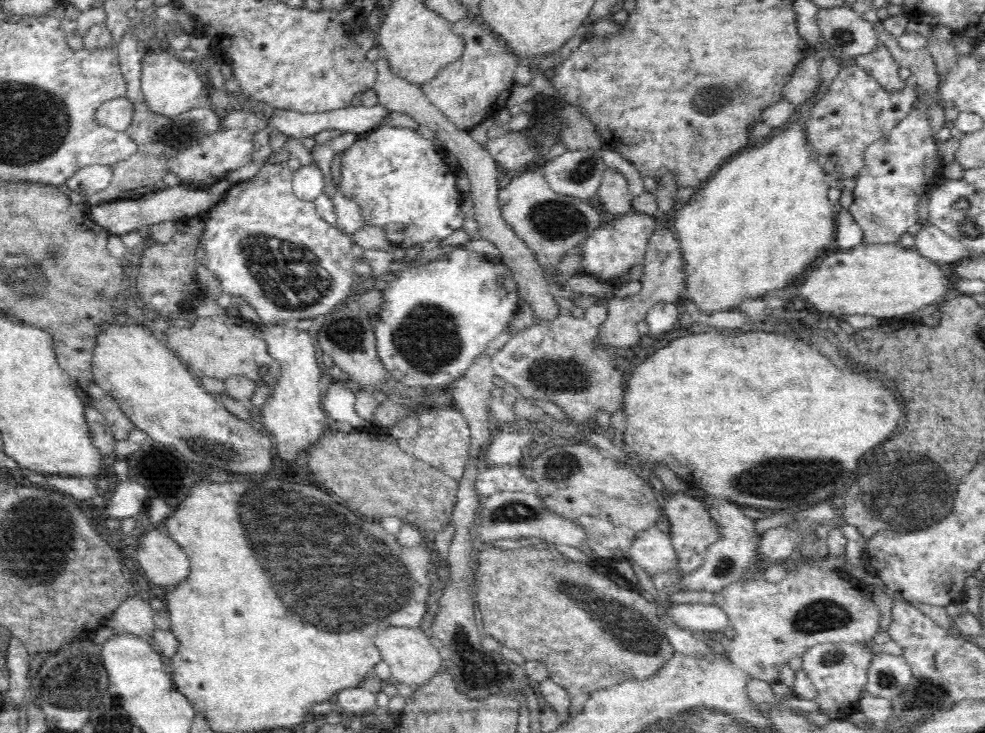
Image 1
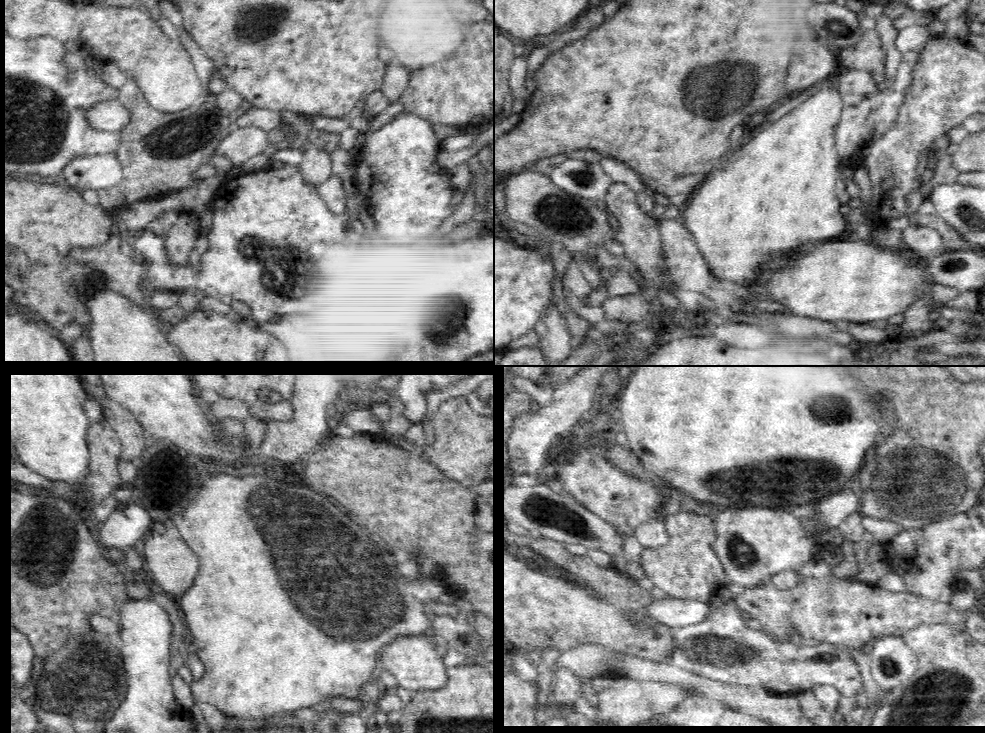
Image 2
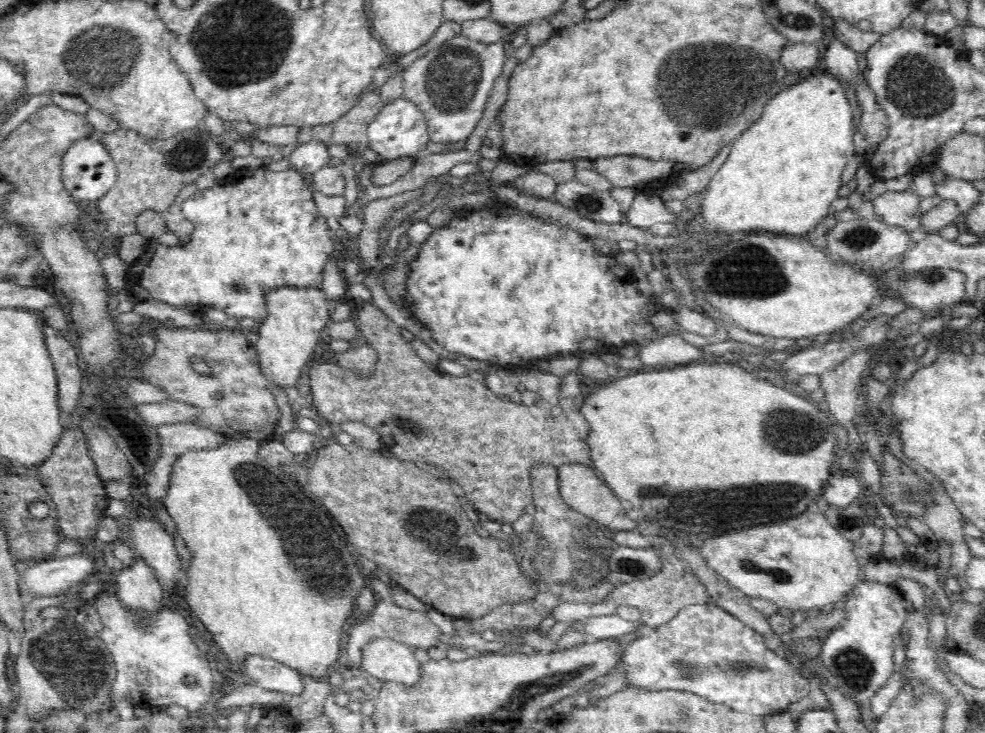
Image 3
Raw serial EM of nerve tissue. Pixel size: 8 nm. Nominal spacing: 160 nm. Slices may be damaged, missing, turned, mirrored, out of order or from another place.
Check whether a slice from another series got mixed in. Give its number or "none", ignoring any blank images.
none

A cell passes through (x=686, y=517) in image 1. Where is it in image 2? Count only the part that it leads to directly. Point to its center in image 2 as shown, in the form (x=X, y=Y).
(x=689, y=569)

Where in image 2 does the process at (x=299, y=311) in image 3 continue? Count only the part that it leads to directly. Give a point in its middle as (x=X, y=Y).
(x=315, y=388)

